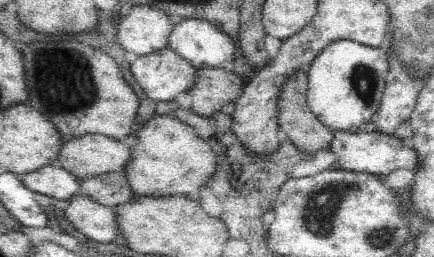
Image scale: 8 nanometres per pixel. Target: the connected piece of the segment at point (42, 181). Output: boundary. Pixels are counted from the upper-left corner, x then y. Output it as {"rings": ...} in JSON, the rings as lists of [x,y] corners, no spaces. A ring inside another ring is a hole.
{"rings":[[[58,165],[45,166],[33,174],[19,177],[29,190],[57,200],[70,201],[75,195],[83,194],[79,180]]]}

